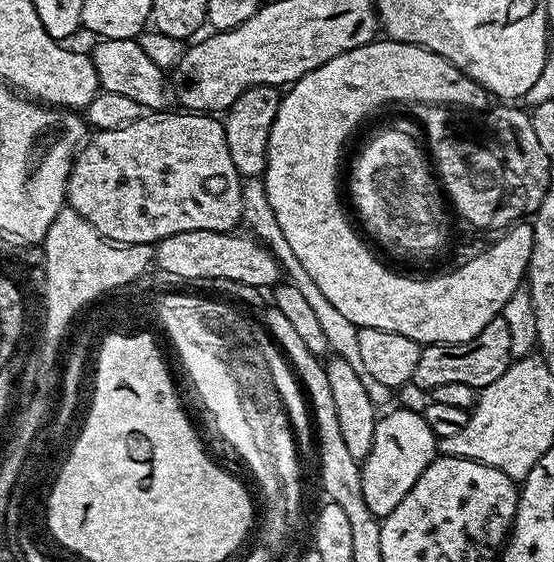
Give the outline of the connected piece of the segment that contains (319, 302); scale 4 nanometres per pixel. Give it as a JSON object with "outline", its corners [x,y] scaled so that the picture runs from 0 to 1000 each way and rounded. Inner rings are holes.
{"outline":[[[475,315],[446,319],[437,329],[437,395],[442,404],[448,400],[444,409],[453,422],[477,432],[478,441],[504,466],[518,500],[534,509],[538,520],[545,520],[545,528],[558,537],[560,550],[569,557],[581,591],[588,596],[594,625],[605,635],[625,641],[625,648],[632,648],[632,655],[639,655],[639,662],[646,662],[646,678],[661,690],[661,699],[675,721],[682,726],[706,724],[709,721],[709,689],[675,676],[675,669],[661,657],[653,642],[653,626],[646,619],[644,580],[632,569],[625,569],[625,562],[617,562],[617,555],[610,555],[610,548],[603,548],[603,541],[596,541],[596,534],[588,534],[588,527],[581,527],[581,512],[574,512],[574,505],[567,505],[560,484],[552,484],[552,477],[545,477],[545,470],[538,463],[538,456],[531,456],[531,441],[523,441],[516,420],[509,415],[509,404],[502,399],[502,384],[495,384],[495,370],[487,370],[487,349],[480,349]]]}

